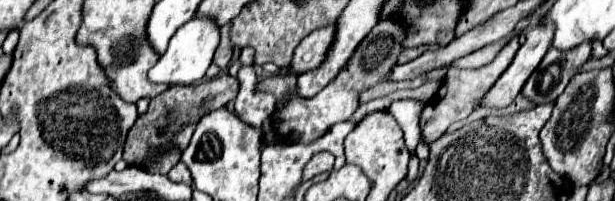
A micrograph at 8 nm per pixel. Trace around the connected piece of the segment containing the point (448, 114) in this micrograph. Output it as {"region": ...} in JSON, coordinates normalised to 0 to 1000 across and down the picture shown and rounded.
{"region":[[[833,189],[833,209],[826,209],[813,269],[803,289],[803,308],[774,338],[774,348],[754,348],[754,338],[732,338],[719,438],[712,448],[712,468],[706,478],[706,498],[699,498],[683,577],[683,657],[686,657],[686,706],[689,716],[702,716],[706,697],[712,697],[735,607],[741,597],[754,597],[761,587],[761,567],[767,567],[767,547],[777,537],[780,498],[787,488],[787,458],[793,458],[793,438],[800,438],[800,418],[813,388],[813,358],[820,358],[820,338],[826,338],[826,318],[836,299],[839,259],[842,259],[846,219],[842,189]]]}

